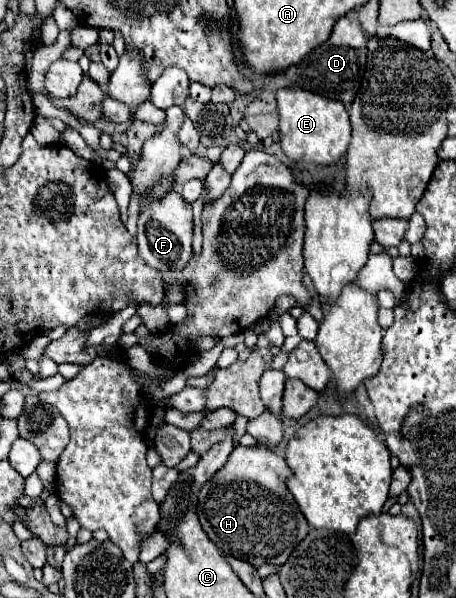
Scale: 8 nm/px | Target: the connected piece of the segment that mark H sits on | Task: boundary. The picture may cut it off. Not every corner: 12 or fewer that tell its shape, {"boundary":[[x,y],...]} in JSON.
{"boundary":[[236,446],[200,490],[208,538],[282,566],[310,528],[286,460]]}

